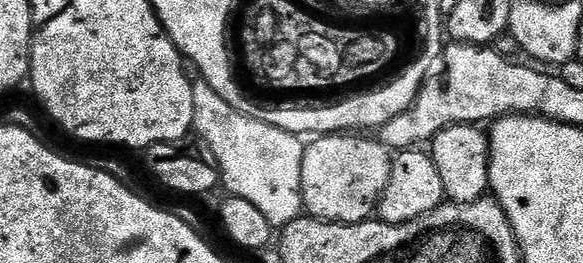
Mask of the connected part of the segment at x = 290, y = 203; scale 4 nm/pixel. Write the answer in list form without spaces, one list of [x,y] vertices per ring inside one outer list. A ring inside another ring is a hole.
[[[200,79],[191,86],[193,90],[193,125],[194,131],[213,150],[213,158],[217,158],[222,187],[237,198],[245,198],[252,206],[257,206],[265,218],[269,218],[272,229],[282,230],[286,224],[304,215],[303,187],[301,186],[301,162],[303,161],[304,141],[300,137],[289,134],[285,130],[277,130],[277,126],[269,126],[265,122],[257,122],[246,111],[229,106],[213,86]]]

